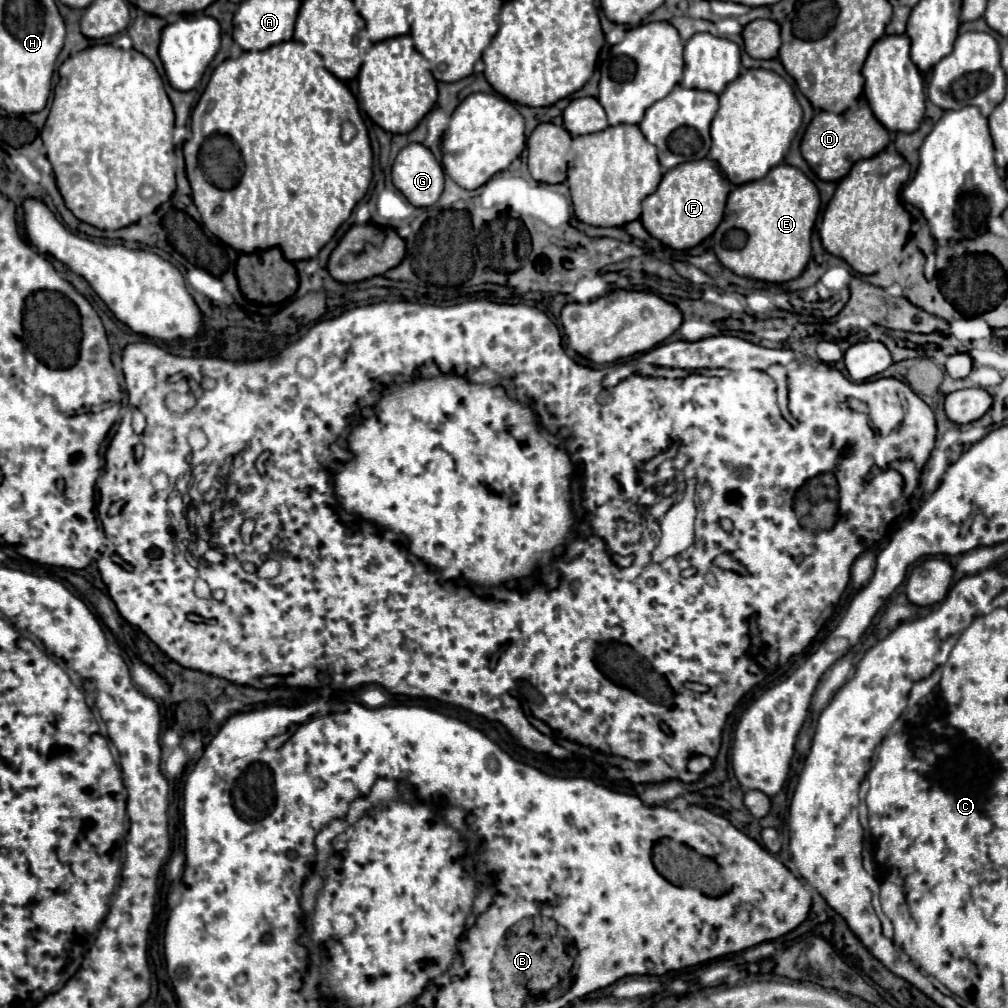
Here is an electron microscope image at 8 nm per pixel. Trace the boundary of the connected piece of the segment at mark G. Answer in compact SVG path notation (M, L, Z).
M408 144L394 160L392 182L412 206L428 208L444 190L444 170L426 146Z

